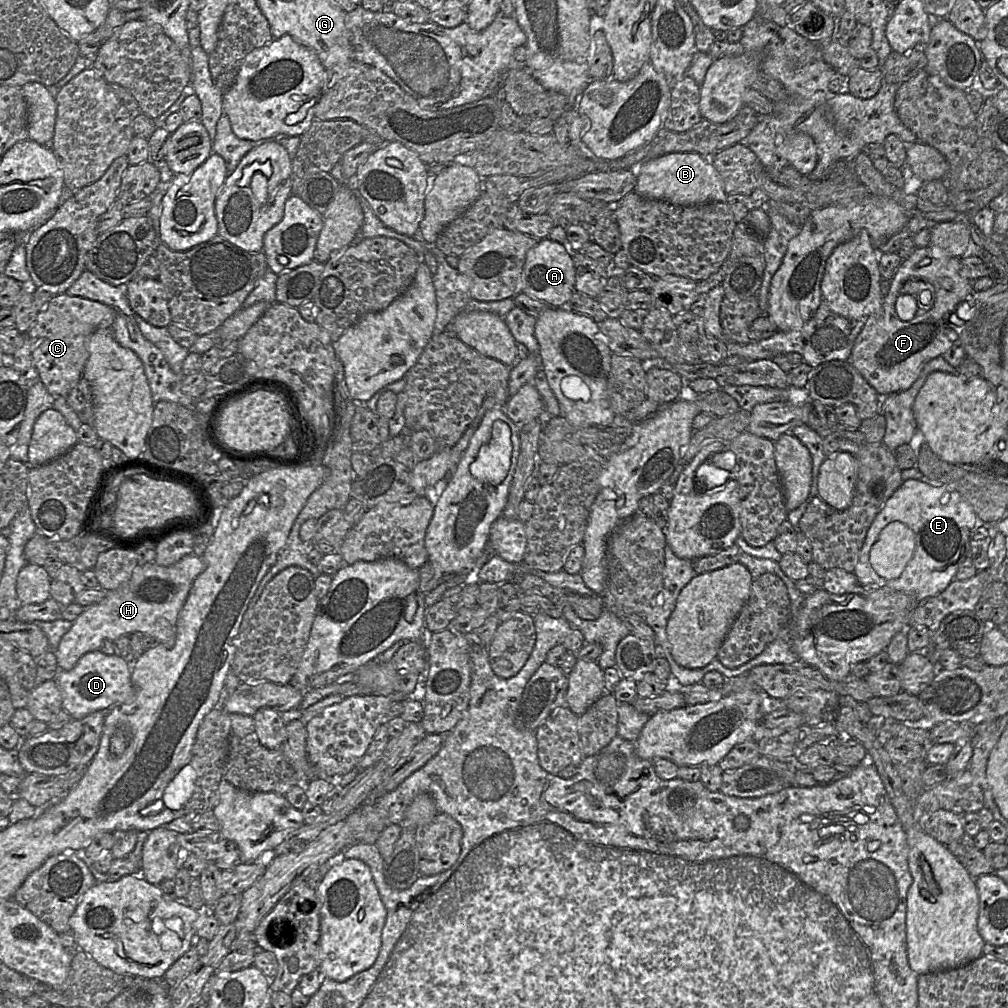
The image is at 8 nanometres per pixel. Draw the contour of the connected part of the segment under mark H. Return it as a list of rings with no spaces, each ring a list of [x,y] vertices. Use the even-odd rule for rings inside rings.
[[[193,553],[184,556],[170,566],[160,566],[156,563],[136,566],[131,578],[113,591],[106,591],[106,597],[99,603],[85,607],[85,610],[73,621],[72,627],[61,638],[54,653],[58,668],[69,671],[74,668],[78,660],[86,653],[99,650],[104,641],[115,641],[121,636],[140,634],[153,637],[166,648],[172,648],[176,638],[176,622],[190,588],[197,576],[205,570],[205,563],[201,557]]]

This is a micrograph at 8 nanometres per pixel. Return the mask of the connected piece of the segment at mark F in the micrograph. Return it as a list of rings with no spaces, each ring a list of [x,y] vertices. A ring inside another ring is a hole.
[[[935,246],[916,248],[908,259],[903,260],[891,280],[890,290],[883,298],[882,313],[866,318],[848,361],[880,396],[908,389],[927,362],[942,356],[951,347],[952,342],[946,334],[947,327],[961,337],[962,329],[952,317],[959,317],[958,306],[966,302],[974,292],[972,282],[961,275],[961,267],[962,258],[954,257]],[[910,280],[932,284],[935,301],[930,310],[917,313],[912,320],[903,321],[897,314],[896,300],[902,286]]]

